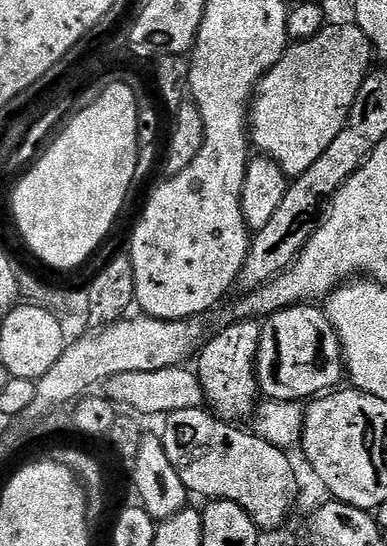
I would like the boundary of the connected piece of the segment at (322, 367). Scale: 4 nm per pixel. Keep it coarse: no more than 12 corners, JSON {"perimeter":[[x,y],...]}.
{"perimeter":[[319,305],[263,319],[265,399],[303,403],[339,387],[344,353]]}

